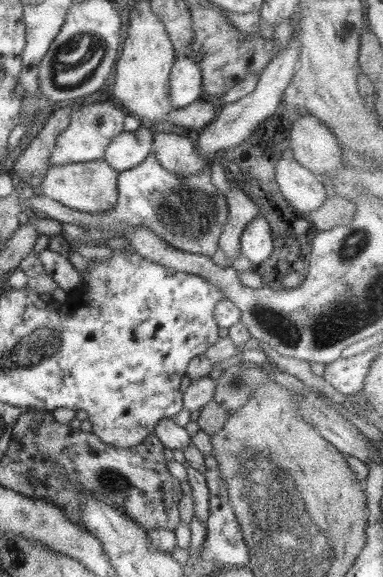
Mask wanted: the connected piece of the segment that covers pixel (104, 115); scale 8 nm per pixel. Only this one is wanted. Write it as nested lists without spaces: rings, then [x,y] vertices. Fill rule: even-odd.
[[[114,99],[78,106],[70,115],[68,129],[61,132],[56,145],[47,159],[49,168],[68,163],[87,163],[103,160],[108,144],[124,132],[124,117],[127,112]]]

